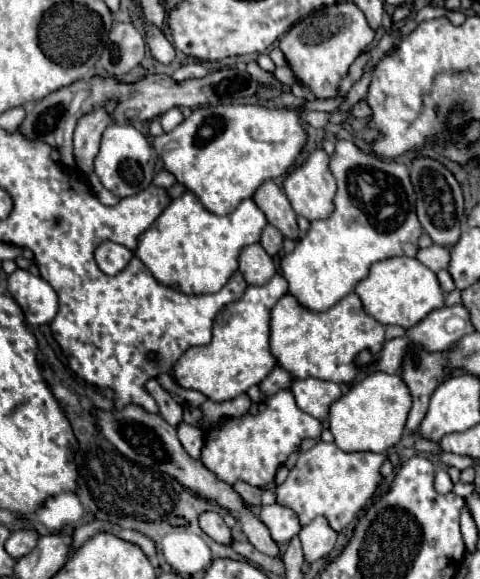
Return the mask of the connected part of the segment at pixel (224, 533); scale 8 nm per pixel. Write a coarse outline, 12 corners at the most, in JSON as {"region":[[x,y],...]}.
{"region":[[215,511],[199,517],[199,527],[213,541],[229,545],[229,527]]}

